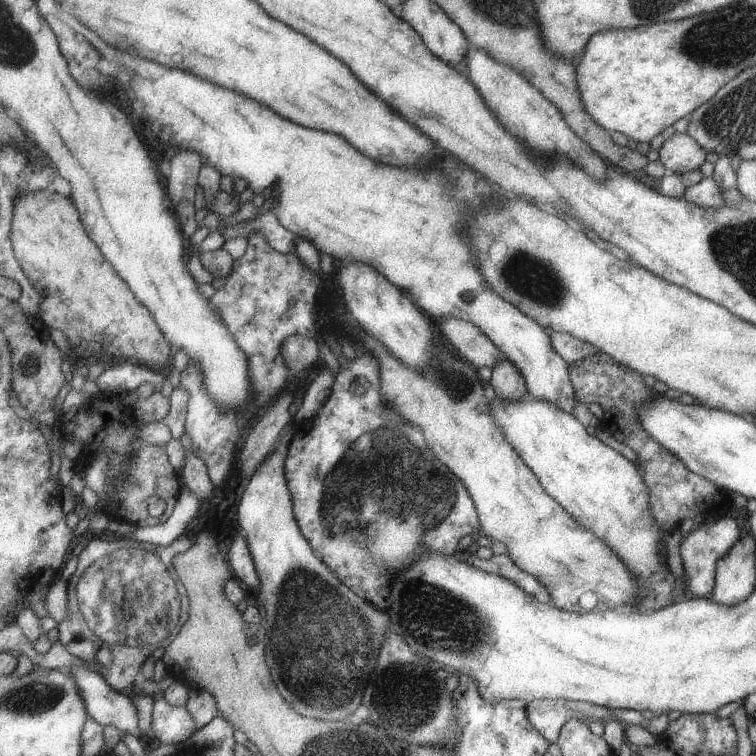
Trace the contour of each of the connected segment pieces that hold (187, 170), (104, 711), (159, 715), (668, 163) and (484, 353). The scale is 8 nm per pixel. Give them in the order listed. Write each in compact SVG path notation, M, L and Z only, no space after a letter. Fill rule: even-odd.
M184 150L173 158L171 165L170 172L166 175L166 185L181 227L186 236L190 237L198 230L194 200L198 200L198 184L201 184L201 170L204 165L202 154Z
M74 667L70 673L77 676L89 713L100 724L114 726L124 734L133 734L137 738L146 736L140 728L138 706L129 692L118 690L96 669Z
M165 695L154 704L156 737L161 744L171 745L191 739L199 730L199 724L188 706L175 707Z
M675 133L662 145L659 159L667 171L681 175L700 169L706 162L706 153L687 133Z
M460 319L443 320L438 324L442 328L442 336L476 369L482 366L493 369L506 360L503 352L475 324Z

